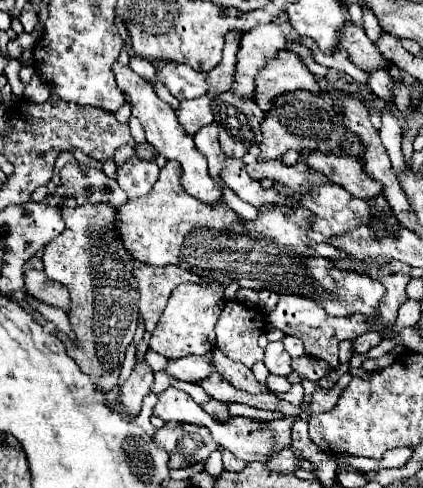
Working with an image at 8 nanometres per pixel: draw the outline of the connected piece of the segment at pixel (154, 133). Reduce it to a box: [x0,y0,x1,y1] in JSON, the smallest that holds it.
[113,60,223,204]

